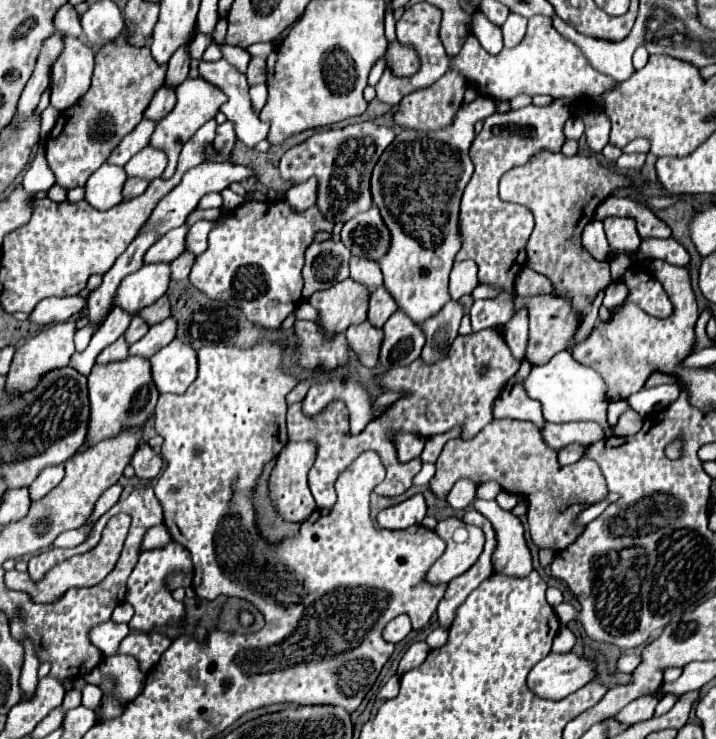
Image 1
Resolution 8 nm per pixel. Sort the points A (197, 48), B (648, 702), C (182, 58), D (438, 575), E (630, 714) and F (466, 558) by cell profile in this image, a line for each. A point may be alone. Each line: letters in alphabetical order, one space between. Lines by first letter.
A
B E
C
D F

